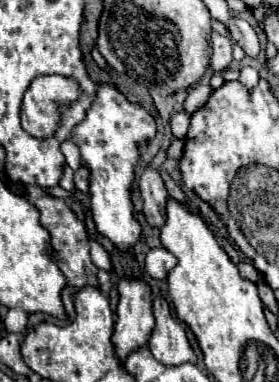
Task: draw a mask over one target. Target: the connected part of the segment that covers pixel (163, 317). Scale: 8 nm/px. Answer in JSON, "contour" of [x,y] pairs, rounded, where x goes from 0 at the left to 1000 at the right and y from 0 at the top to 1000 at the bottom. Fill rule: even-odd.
{"contour":[[[584,775],[548,780],[548,827],[556,827],[556,853],[527,895],[548,932],[599,958],[699,948],[699,927],[677,906],[663,864],[613,827],[606,796]]]}

